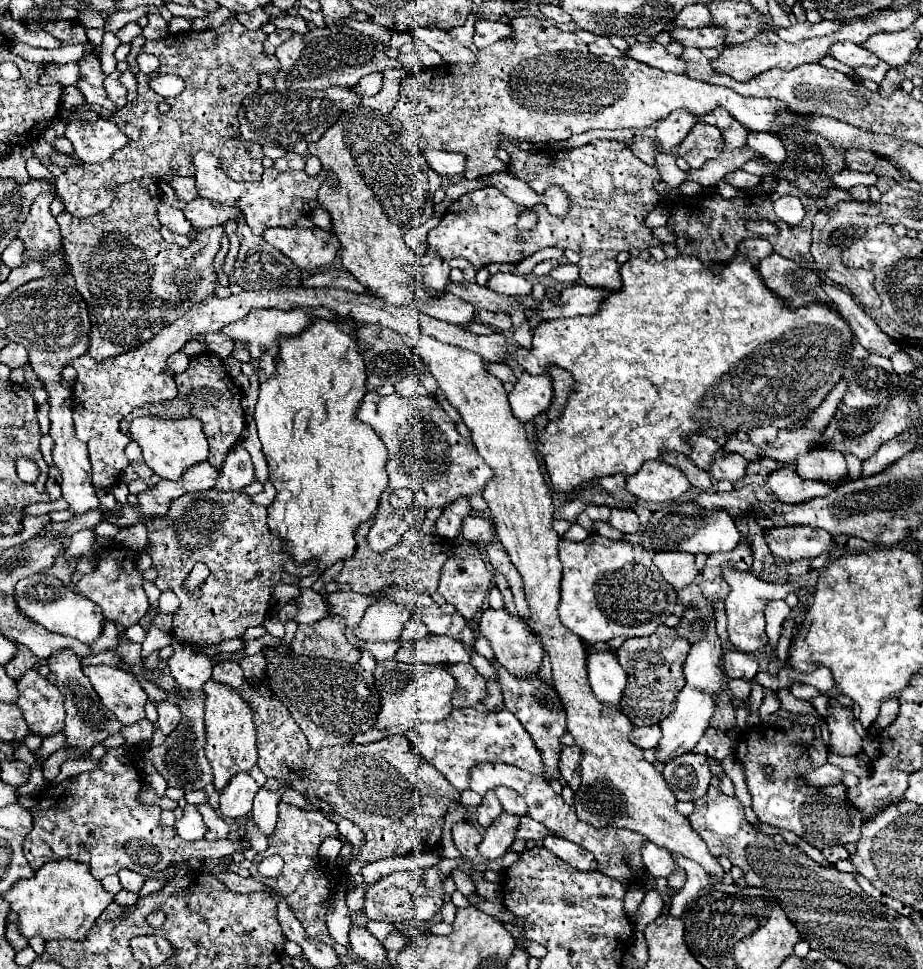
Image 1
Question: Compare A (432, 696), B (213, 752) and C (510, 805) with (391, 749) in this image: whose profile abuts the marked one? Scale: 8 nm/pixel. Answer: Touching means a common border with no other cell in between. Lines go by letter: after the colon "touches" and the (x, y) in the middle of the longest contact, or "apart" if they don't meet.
A: touches (379, 739)
B: touches (252, 722)
C: apart

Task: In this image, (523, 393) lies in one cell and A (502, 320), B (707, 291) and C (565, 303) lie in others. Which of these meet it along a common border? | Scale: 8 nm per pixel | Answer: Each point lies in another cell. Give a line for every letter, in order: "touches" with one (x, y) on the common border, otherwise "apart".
A: apart
B: touches (535, 374)
C: apart

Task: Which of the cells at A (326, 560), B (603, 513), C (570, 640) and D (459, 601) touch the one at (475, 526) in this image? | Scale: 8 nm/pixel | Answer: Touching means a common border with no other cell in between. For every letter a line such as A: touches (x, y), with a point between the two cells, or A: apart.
A: apart
B: apart
C: touches (492, 526)
D: touches (469, 540)

